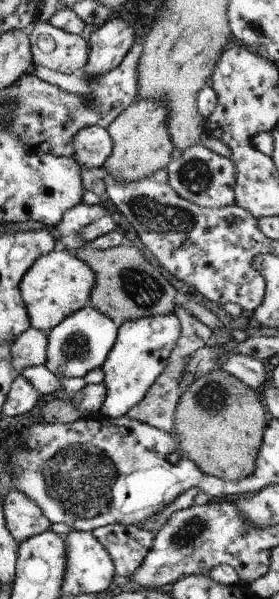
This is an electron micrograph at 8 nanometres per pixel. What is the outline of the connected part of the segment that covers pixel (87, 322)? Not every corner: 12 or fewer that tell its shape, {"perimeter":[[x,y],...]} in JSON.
{"perimeter":[[88,304],[49,332],[48,368],[102,368],[119,329]]}

